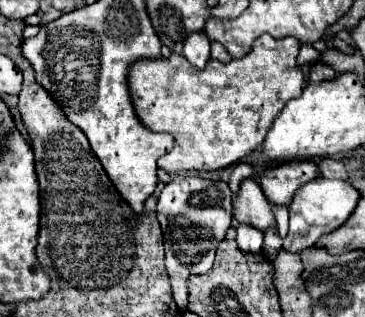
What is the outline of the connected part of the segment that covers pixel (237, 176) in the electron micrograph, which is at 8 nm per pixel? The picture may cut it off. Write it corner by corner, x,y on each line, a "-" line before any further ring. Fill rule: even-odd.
240,162
235,165
228,182
229,188
233,195
237,194
240,182
242,182
245,178
251,177
253,172
252,166
247,163

